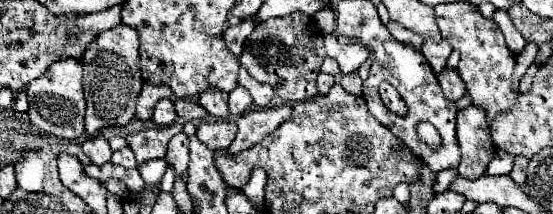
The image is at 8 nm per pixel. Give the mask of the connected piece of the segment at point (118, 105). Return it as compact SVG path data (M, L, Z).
M120 23L114 29L100 33L84 51L83 89L86 95L85 131L96 135L108 125L128 125L134 117L136 99L142 89L140 77L140 55L138 55L138 33Z

